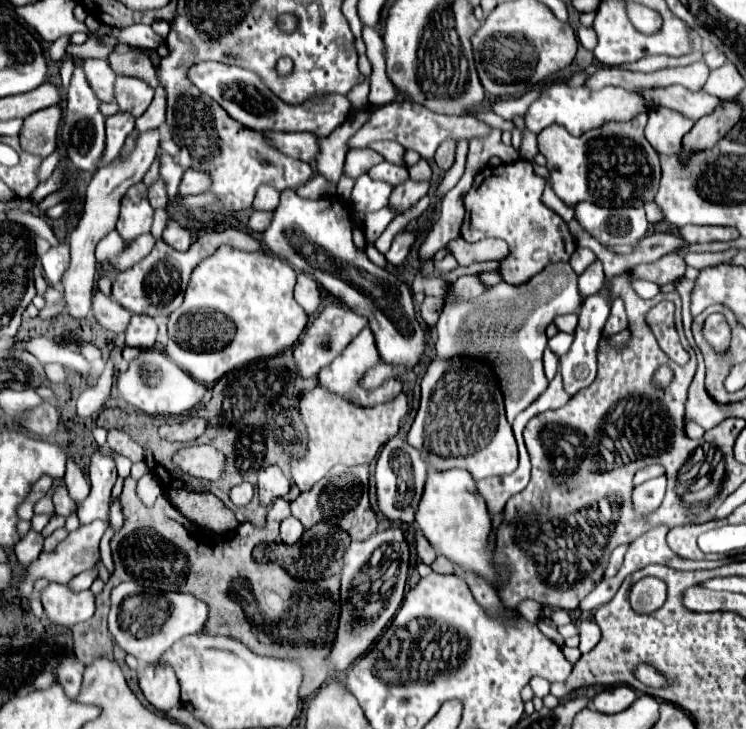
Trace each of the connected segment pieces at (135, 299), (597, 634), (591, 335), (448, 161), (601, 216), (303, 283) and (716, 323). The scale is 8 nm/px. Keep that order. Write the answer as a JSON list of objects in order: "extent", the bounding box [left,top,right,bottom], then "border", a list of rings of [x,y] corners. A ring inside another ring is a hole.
[{"extent":[113,210,261,316],"border":[[[155,210],[155,220],[153,220],[153,236],[157,238],[157,244],[155,248],[151,250],[151,254],[147,258],[143,258],[141,262],[137,262],[133,268],[125,270],[125,272],[119,272],[115,282],[113,282],[113,298],[123,306],[127,308],[129,312],[135,312],[135,314],[145,314],[145,316],[169,316],[179,304],[181,304],[181,298],[183,298],[183,292],[187,288],[187,282],[189,282],[189,276],[193,272],[193,268],[205,260],[207,256],[211,256],[215,252],[215,248],[219,248],[219,244],[229,244],[233,248],[239,248],[239,250],[261,250],[261,242],[249,234],[247,230],[239,230],[239,228],[231,228],[231,230],[225,230],[221,234],[217,232],[205,232],[201,234],[193,246],[185,252],[179,252],[179,250],[173,250],[171,246],[167,246],[163,240],[161,240],[161,232],[165,228],[165,220],[169,218],[167,210]]]},{"extent":[579,620,601,652],"border":[[[585,620],[585,622],[579,624],[579,638],[581,638],[579,650],[589,652],[601,640],[601,630],[599,630],[599,626],[595,622]]]},{"extent":[559,288,611,394],"border":[[[603,288],[599,294],[589,296],[579,312],[579,324],[575,330],[575,340],[569,348],[567,354],[561,356],[559,360],[559,368],[561,368],[561,376],[563,376],[563,388],[567,390],[567,394],[577,394],[581,388],[589,386],[595,380],[597,374],[597,344],[601,338],[601,330],[609,318],[609,310],[611,310],[611,298],[607,288]]]},{"extent":[433,140,455,170],"border":[[[453,140],[443,142],[443,144],[437,148],[435,156],[433,156],[433,160],[437,162],[437,166],[439,166],[441,170],[449,170],[451,164],[453,164],[453,158],[455,158],[455,142],[453,142]]]},{"extent":[575,202,649,246],"border":[[[591,202],[575,204],[575,220],[603,246],[637,244],[649,228],[643,208],[603,208]]]},{"extent":[295,274,321,314],"border":[[[299,274],[297,276],[297,286],[295,286],[295,300],[305,308],[307,314],[315,314],[319,304],[321,304],[321,292],[317,282],[309,274]]]},{"extent":[703,314,729,352],"border":[[[711,314],[711,316],[705,320],[703,334],[705,334],[705,338],[713,344],[715,350],[725,352],[725,344],[729,342],[729,326],[725,324],[725,318],[723,318],[721,314]]]}]

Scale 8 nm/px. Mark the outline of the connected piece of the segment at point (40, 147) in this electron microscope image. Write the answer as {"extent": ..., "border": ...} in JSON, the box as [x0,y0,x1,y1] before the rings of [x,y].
{"extent":[19,106,61,158],"border":[[[49,106],[49,108],[29,114],[23,120],[23,126],[19,132],[21,148],[29,154],[37,154],[41,158],[47,158],[55,150],[59,122],[61,122],[61,108],[59,106]]]}

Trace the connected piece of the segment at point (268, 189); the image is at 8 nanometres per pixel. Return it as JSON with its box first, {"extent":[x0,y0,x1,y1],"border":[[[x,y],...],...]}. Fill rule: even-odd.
{"extent":[253,184,281,212],"border":[[[263,184],[259,186],[257,194],[255,194],[255,200],[253,200],[253,208],[255,210],[267,210],[267,212],[273,212],[279,204],[279,196],[281,196],[281,190],[275,190],[273,186],[269,184]]]}

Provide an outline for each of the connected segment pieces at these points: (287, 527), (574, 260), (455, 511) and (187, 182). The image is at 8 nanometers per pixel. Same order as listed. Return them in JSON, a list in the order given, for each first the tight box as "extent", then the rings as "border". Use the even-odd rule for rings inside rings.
[{"extent":[281,516,305,544],"border":[[[289,516],[289,518],[285,518],[285,520],[281,522],[281,542],[283,542],[283,544],[293,544],[293,542],[297,542],[303,532],[305,532],[303,524],[301,524],[297,518],[293,518],[293,516]]]},{"extent":[571,248,597,276],"border":[[[577,248],[575,252],[573,252],[573,256],[571,256],[571,268],[575,270],[575,274],[579,276],[579,274],[583,274],[583,270],[589,266],[589,264],[593,264],[597,260],[597,256],[589,250],[589,248]]]},{"extent":[415,470,507,582],"border":[[[429,470],[427,486],[419,502],[415,522],[423,536],[437,548],[439,554],[447,556],[455,566],[463,570],[477,572],[487,582],[503,582],[507,572],[493,566],[493,552],[487,550],[487,540],[491,532],[491,516],[479,494],[475,494],[475,482],[465,470],[447,470],[437,474]]]},{"extent":[179,170,211,196],"border":[[[187,170],[183,176],[183,182],[179,186],[179,194],[181,196],[189,196],[189,194],[203,194],[211,188],[211,176],[199,170]]]}]

